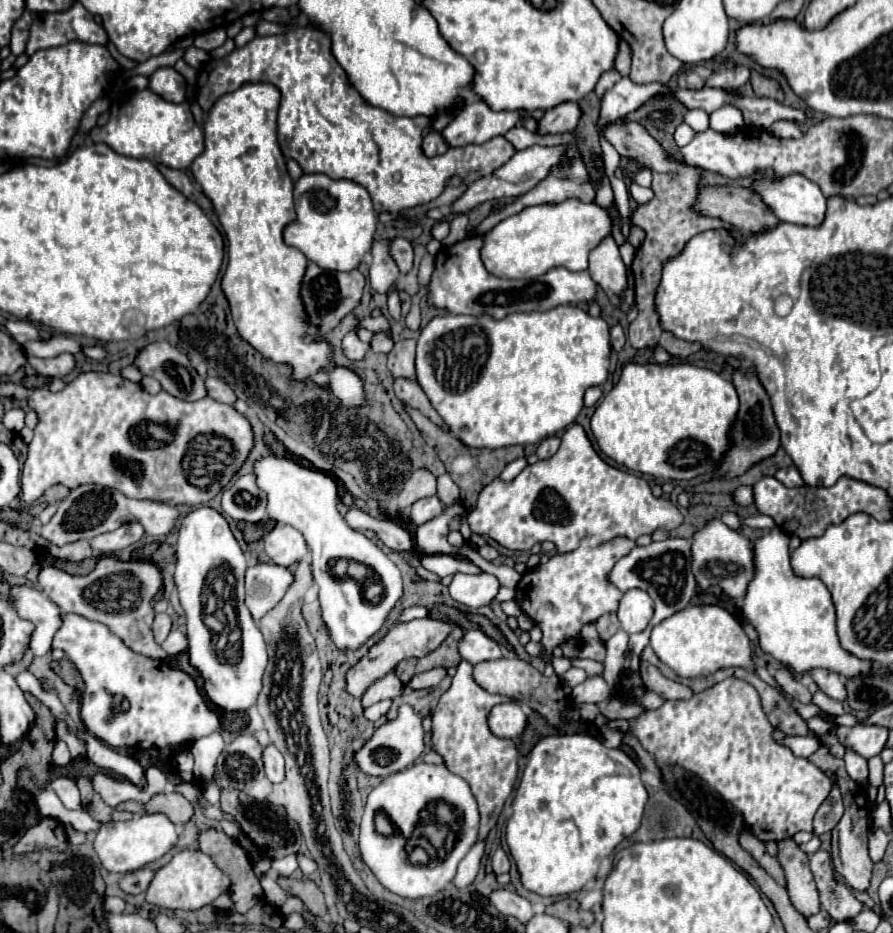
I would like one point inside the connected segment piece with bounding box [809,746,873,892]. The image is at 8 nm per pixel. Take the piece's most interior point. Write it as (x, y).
(853, 829)

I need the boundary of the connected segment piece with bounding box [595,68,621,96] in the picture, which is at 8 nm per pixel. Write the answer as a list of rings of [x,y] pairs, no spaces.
[[[613,68],[613,70],[609,70],[609,72],[605,72],[601,78],[599,78],[599,82],[597,82],[597,86],[595,86],[595,92],[597,92],[597,96],[603,96],[617,80],[621,78],[621,74]]]

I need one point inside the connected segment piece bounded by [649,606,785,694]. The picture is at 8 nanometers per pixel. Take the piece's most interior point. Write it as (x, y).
(698, 640)

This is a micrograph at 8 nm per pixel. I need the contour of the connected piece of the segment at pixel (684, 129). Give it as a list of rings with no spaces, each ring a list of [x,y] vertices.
[[[679,124],[677,130],[675,130],[675,142],[679,146],[685,146],[689,140],[694,138],[695,134],[696,132],[692,128],[689,128],[687,124]]]

